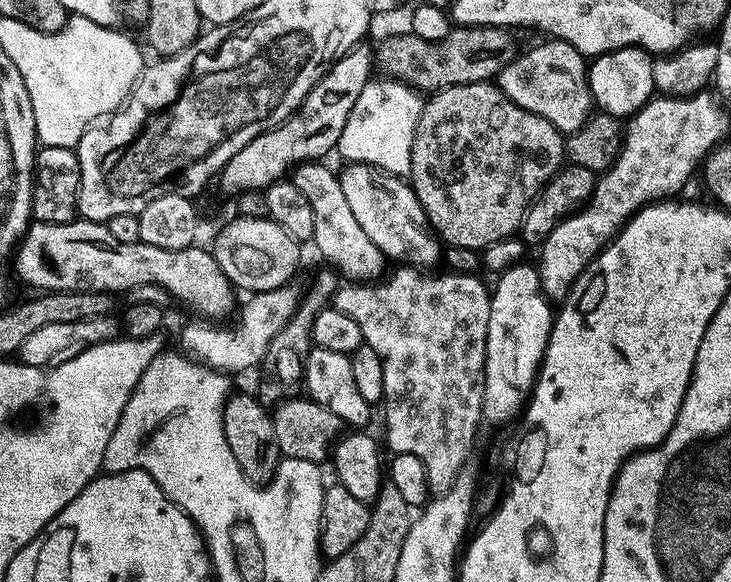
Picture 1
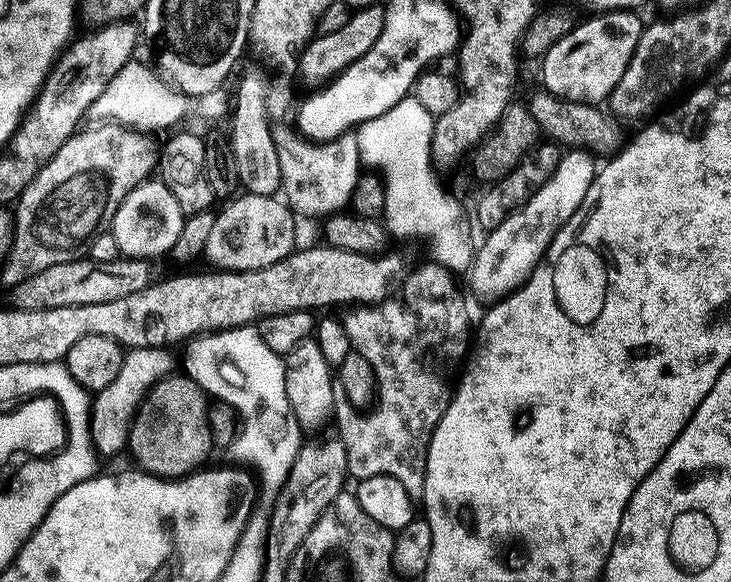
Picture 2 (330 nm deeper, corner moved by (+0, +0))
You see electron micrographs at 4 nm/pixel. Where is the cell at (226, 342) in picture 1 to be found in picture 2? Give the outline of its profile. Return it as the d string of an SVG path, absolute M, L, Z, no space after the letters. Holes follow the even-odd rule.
M167 347L130 348L125 351L122 370L114 377L114 382L101 392L95 393L90 400L88 430L92 438L92 447L101 457L116 456L125 451L128 442L130 417L134 416L148 389L152 388L163 376L173 371L172 358Z

